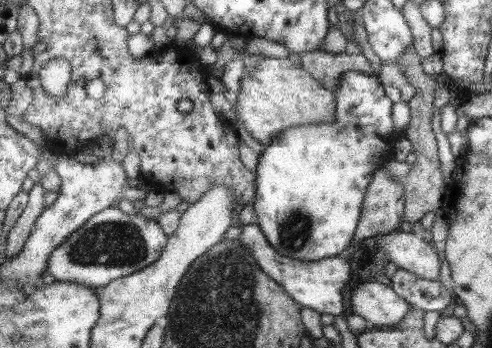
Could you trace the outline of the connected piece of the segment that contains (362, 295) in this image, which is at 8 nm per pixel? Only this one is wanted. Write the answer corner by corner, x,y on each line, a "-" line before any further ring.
370,279
350,293
352,313
364,317
368,326
393,326
401,322
409,303
390,286

